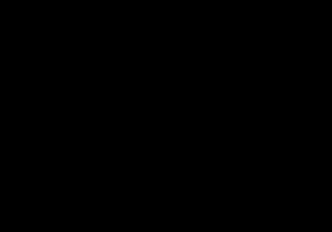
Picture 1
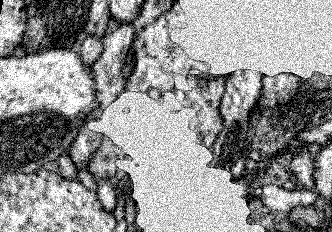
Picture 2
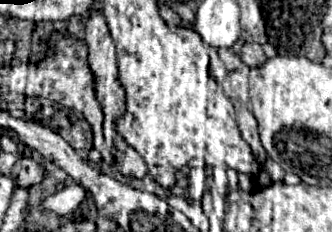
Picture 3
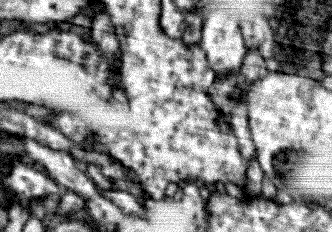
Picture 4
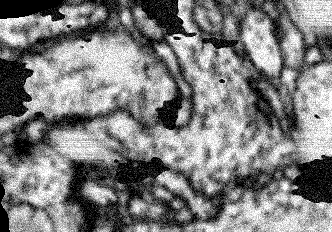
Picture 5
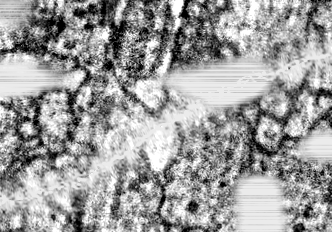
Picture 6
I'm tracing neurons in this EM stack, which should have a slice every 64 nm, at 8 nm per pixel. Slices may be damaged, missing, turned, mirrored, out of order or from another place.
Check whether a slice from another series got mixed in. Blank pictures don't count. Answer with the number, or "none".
6

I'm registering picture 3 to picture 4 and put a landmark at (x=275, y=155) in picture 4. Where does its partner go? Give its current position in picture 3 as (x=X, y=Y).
(x=276, y=133)

